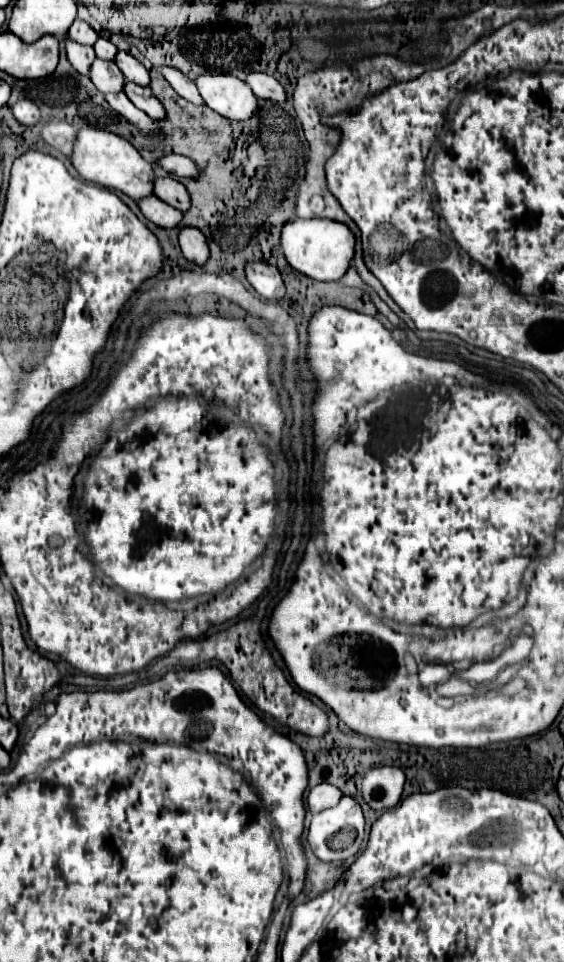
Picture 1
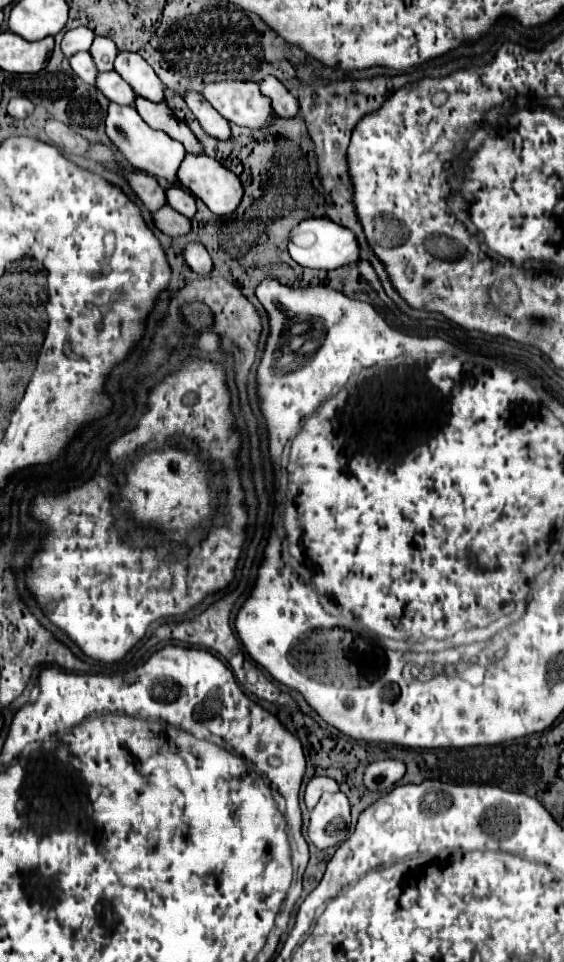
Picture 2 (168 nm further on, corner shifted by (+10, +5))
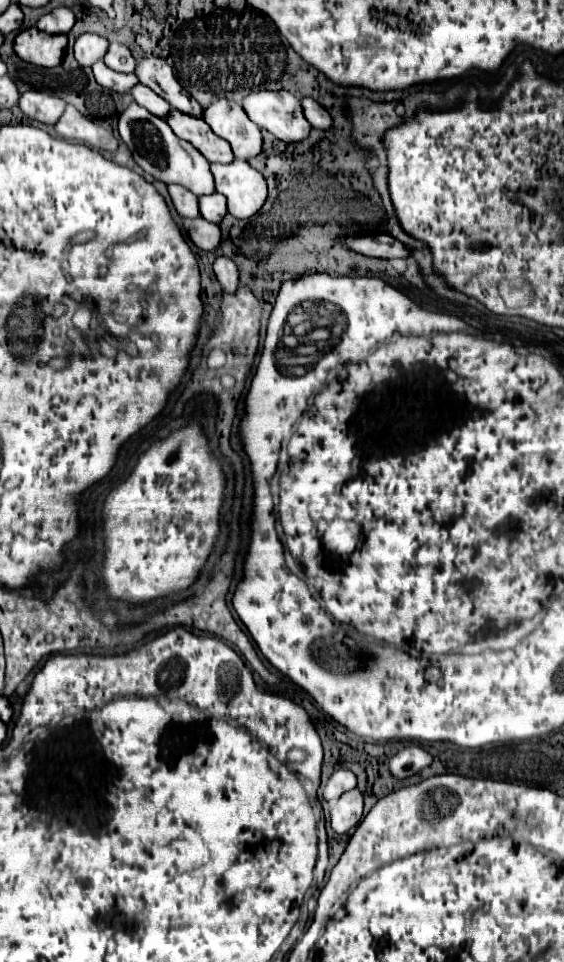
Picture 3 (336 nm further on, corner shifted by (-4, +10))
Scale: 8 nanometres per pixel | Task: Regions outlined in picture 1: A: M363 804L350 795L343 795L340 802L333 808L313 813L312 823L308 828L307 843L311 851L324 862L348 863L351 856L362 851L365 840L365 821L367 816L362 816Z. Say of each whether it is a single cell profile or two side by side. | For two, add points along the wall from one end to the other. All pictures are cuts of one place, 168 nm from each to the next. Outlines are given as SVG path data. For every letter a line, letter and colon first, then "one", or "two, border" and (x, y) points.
A: one

